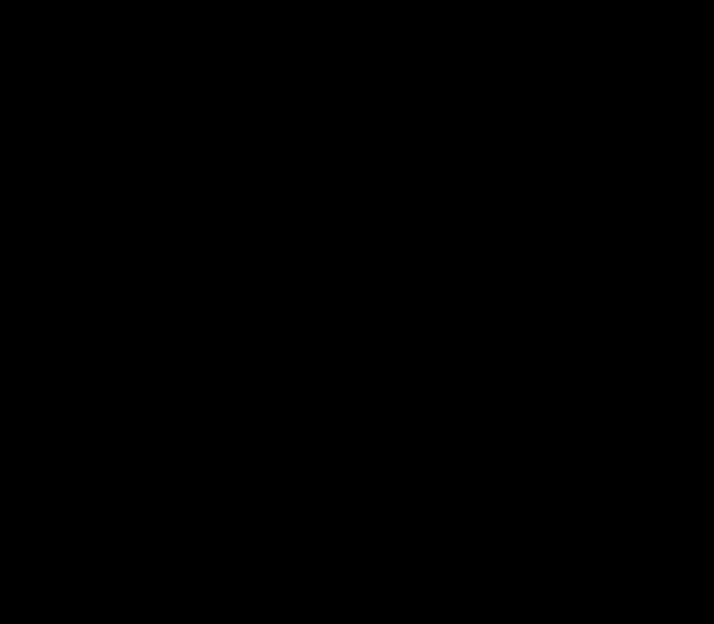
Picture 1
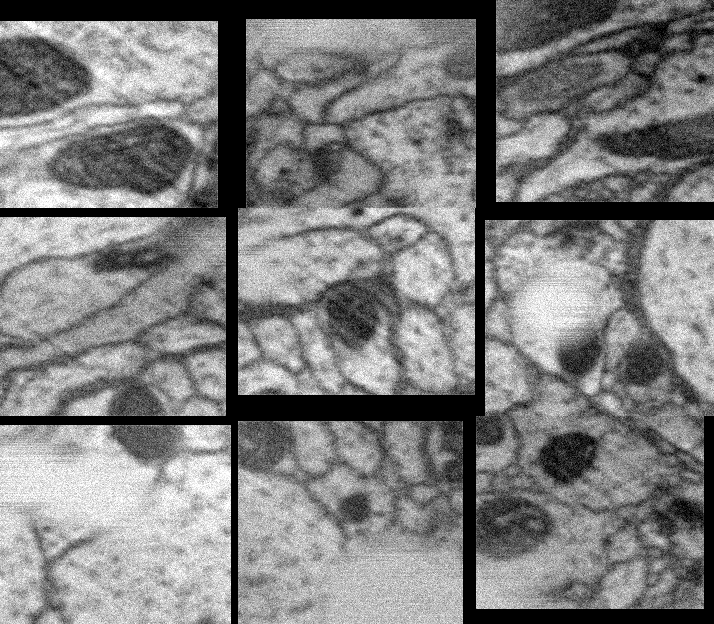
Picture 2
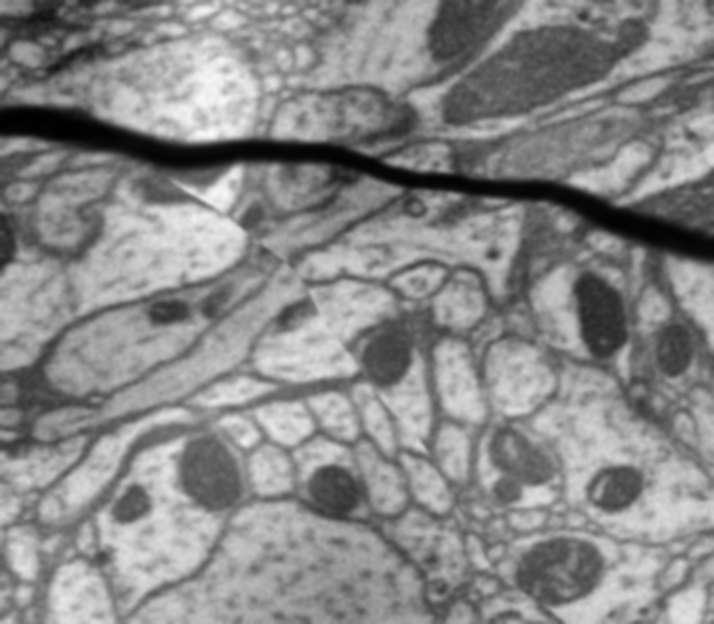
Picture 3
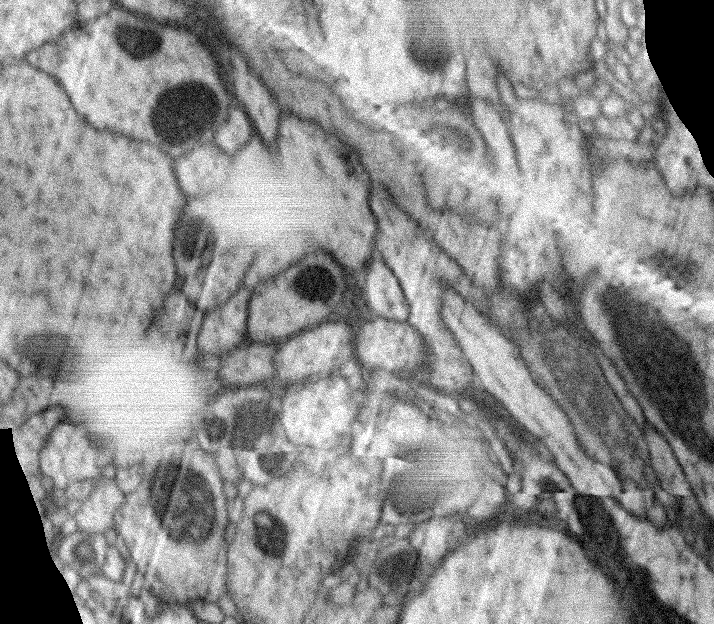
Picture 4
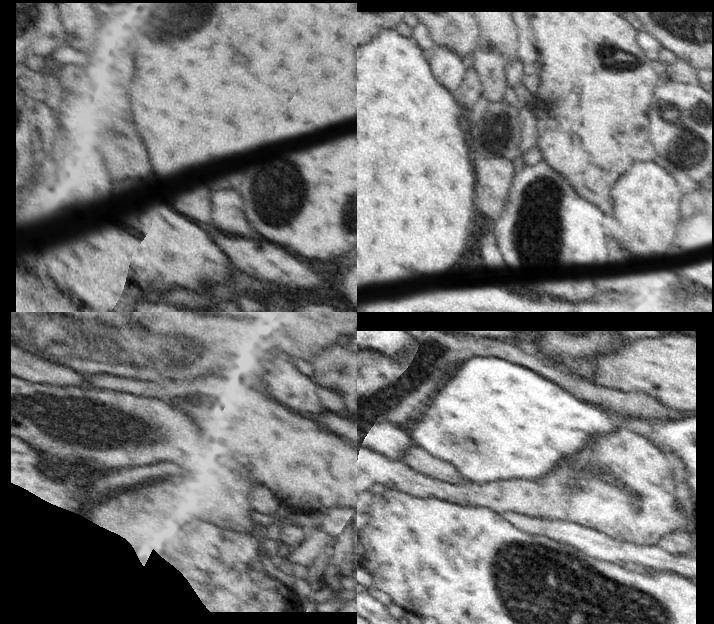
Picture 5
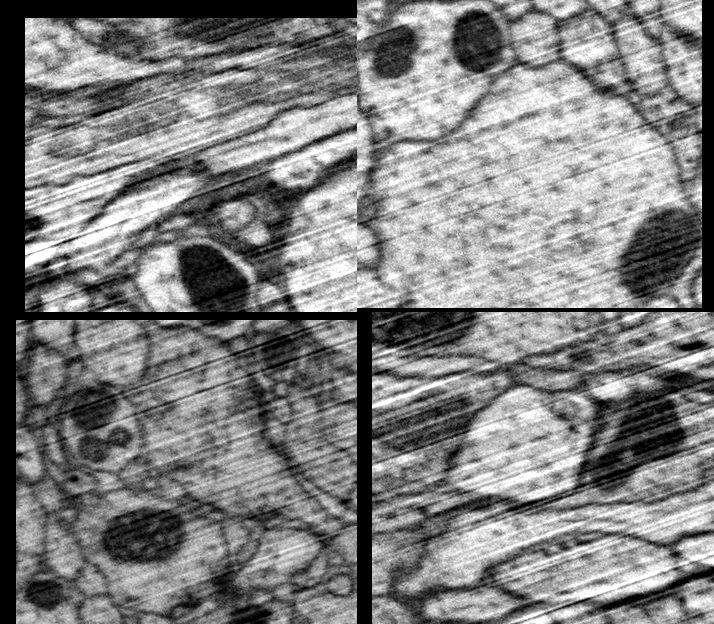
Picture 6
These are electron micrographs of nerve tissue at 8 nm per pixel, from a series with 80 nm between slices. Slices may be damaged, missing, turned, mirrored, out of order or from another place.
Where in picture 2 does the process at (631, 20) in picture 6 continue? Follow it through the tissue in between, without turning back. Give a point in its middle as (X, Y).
(315, 452)

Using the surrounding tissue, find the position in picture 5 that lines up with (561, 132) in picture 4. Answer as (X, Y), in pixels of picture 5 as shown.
(328, 491)

